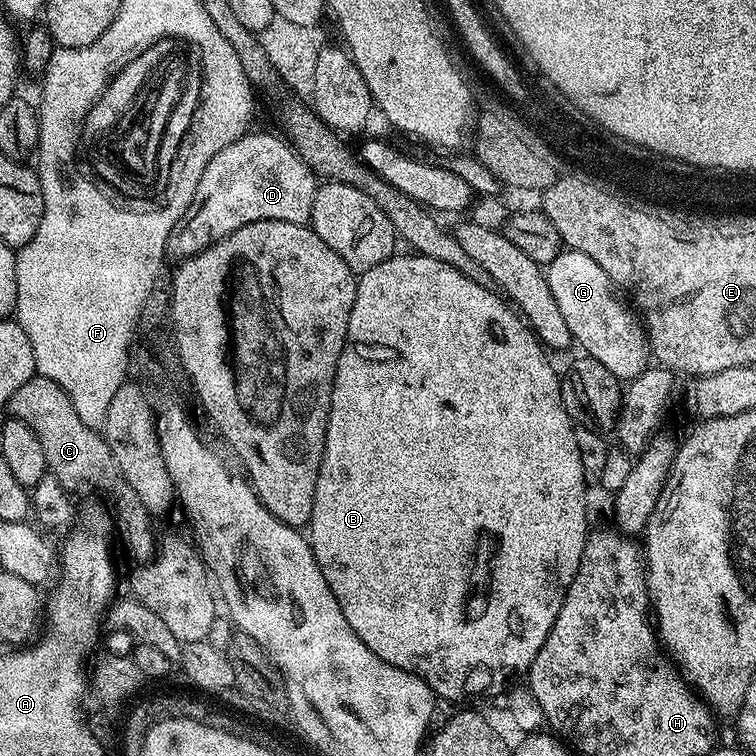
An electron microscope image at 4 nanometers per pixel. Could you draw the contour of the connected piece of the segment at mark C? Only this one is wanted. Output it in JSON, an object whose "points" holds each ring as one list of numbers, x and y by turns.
{"points":[[37,374,24,382,11,396,8,412,13,419,26,422,35,432,45,455,47,473,66,490,96,481,111,465,108,444,103,435,82,422,69,396,50,378]]}

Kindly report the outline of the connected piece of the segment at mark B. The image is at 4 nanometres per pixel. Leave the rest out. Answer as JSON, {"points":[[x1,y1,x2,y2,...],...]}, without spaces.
{"points":[[394,254,386,262,378,262,378,266,359,273,356,281,354,310,350,310,348,337,344,340,344,349,336,363,332,405,324,439,324,461,320,464,318,482,314,490,312,523,307,525,306,536,312,545,312,553,318,562,318,570,322,570,322,578,326,578,326,586,330,586,330,590,334,590,334,598,338,598,338,606,342,610,346,622,350,622,350,630,354,630,354,634,358,634,358,638,362,638,362,642,366,642,366,646,370,650,374,650,374,654,378,654,378,658,382,658,382,662,390,662,402,670,422,677,441,701,460,700,463,696,480,696,483,692,496,692,500,687,503,689,509,683,507,680,511,676,516,676,519,672,520,675,527,673,538,650,542,650,542,642,546,642,546,638,554,626,554,618,558,618,558,610,562,610,566,590,570,586,570,582,574,582,574,574,578,570,584,547,588,541,590,525,588,525,588,500,584,497,586,485,582,474,582,457,578,454,578,442,574,439,574,421,562,402,561,373,559,371,556,373,555,366,548,361,549,353,540,343,535,332,522,319,521,313,499,291,485,290,482,286,478,286,478,282,466,278,466,274,462,274,457,268,446,262,438,262,434,258,426,258,419,254,400,255]]}

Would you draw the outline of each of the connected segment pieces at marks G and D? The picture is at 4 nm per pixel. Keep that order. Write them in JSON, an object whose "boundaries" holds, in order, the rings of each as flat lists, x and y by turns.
{"boundaries":[[[561,250,558,258,554,258,554,262,546,265,546,275,550,286,550,294,554,294,554,302,558,306,558,310,562,310,562,318,566,318,566,326,570,326,573,341,577,345,581,344,584,347,581,349,587,355,593,356,598,362,602,362,602,366,606,366,606,370,610,370,610,374,617,376,621,382,631,382,637,376,641,376,650,364,650,349,646,328,634,315,633,309,627,303,624,305,616,297,618,295,617,289,614,287,611,278,606,274,606,270,602,270,602,266,598,266,598,262,594,262,594,258,590,258,586,254]],[[249,131,248,135,232,140,218,154,210,158,206,170,202,170,202,184,198,184,198,200,208,200,202,212,196,220,190,222,188,230,184,232,180,240,180,252,182,262,189,256,197,256,200,246,206,240,226,238,234,230,246,226,250,222,259,220,281,220,282,222,294,222,295,224,308,224,312,219,312,207,314,206,314,194,318,187,318,177,298,158,298,154,288,144,287,140,279,135,271,136,268,132]]]}

